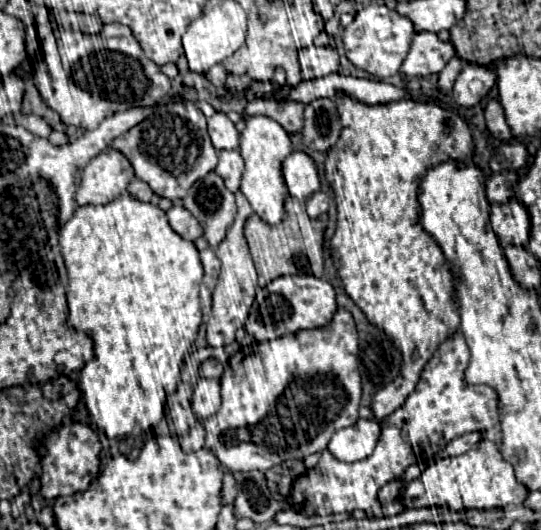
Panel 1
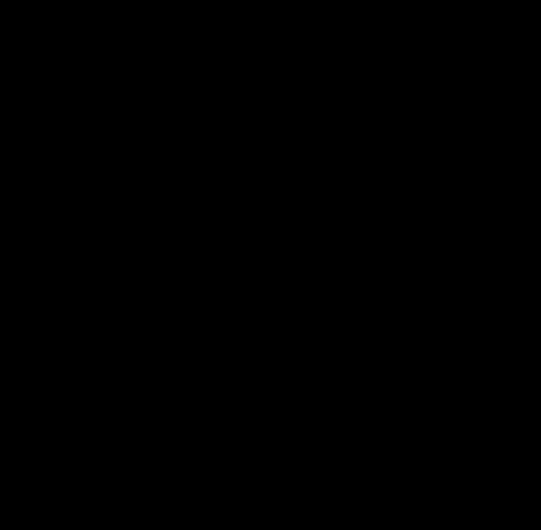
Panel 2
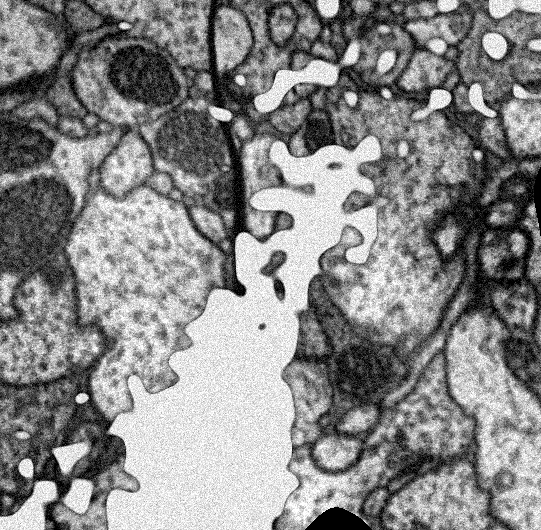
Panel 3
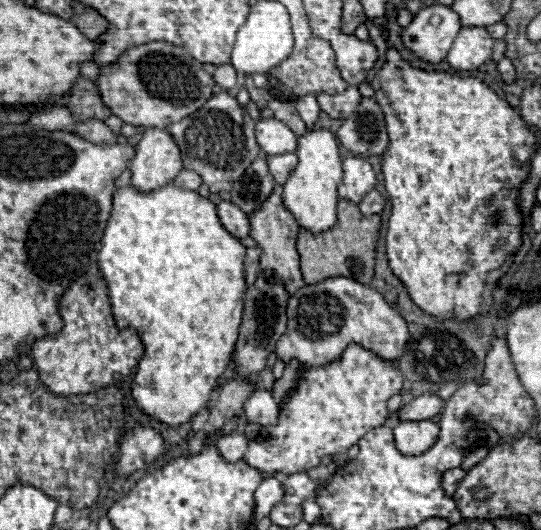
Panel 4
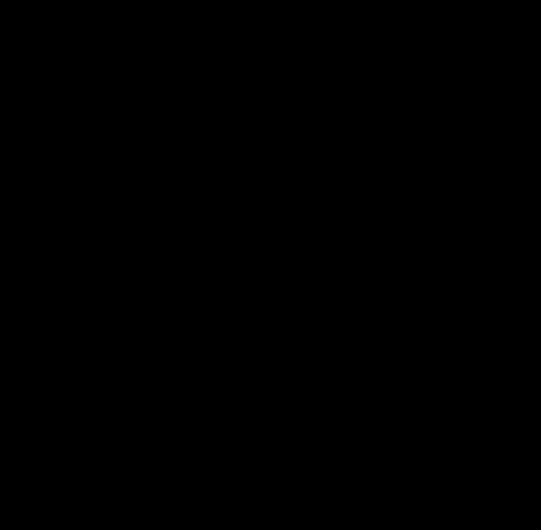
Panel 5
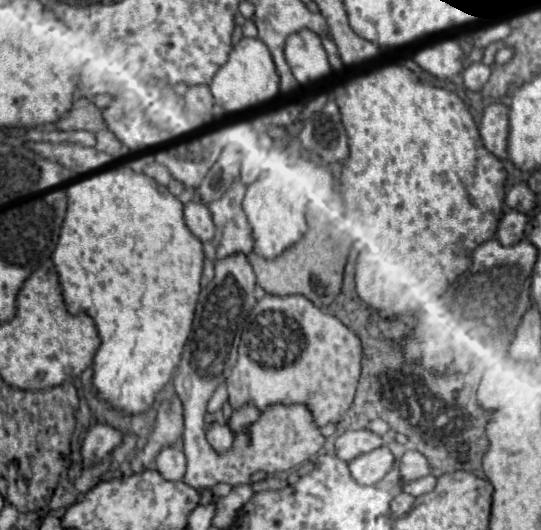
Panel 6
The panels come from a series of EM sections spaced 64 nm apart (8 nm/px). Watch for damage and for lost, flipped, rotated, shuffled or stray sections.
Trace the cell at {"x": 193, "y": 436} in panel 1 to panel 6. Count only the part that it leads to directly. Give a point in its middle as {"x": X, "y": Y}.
{"x": 170, "y": 463}

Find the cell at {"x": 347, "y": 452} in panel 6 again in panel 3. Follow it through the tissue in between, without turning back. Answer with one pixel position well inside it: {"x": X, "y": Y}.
{"x": 362, "y": 419}

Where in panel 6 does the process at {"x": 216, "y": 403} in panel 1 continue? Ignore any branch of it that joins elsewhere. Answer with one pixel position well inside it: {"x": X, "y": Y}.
{"x": 220, "y": 438}

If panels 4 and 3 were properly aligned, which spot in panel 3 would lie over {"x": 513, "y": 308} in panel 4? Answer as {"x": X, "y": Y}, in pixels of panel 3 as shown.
{"x": 455, "y": 330}

